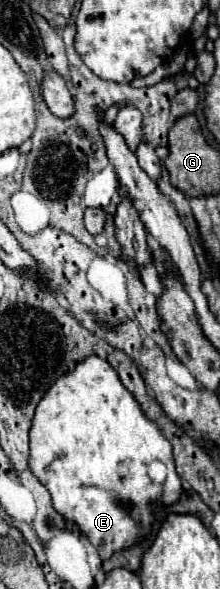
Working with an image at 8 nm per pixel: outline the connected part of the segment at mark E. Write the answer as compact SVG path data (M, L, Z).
M95 354L77 362L69 374L57 378L57 382L45 392L33 416L29 446L29 468L51 492L55 510L65 520L79 526L79 530L99 548L103 560L111 558L111 554L121 548L137 544L149 534L153 524L153 502L171 506L183 494L169 440L159 426L145 416L135 396L121 384L117 370Z

